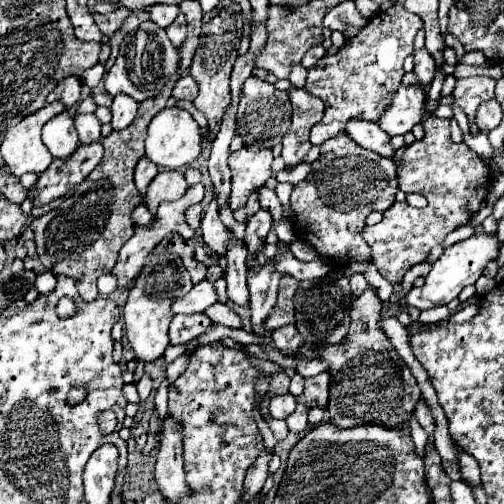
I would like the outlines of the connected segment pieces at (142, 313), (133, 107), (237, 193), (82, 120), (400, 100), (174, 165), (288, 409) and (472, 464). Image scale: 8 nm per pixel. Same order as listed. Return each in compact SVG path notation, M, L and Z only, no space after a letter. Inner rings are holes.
M151 254L147 258L147 264L143 266L141 274L137 276L133 288L129 290L125 310L123 310L123 322L125 322L125 334L129 340L129 346L135 352L135 358L143 364L155 362L163 356L165 348L169 346L169 322L173 318L169 306L175 302L175 298L183 296L183 290L191 290L193 282L189 278L189 272L185 270L181 258L177 254Z
M117 94L113 98L113 104L111 104L111 112L113 112L111 126L113 126L113 130L125 130L133 122L137 108L139 108L139 104L135 100L131 100L127 94L125 96Z
M243 146L237 152L229 154L229 168L231 168L231 196L229 206L231 210L239 210L245 206L249 194L271 178L271 150L269 148L253 148Z
M77 114L75 116L75 128L79 132L81 144L93 144L99 142L101 136L101 122L95 114Z
M399 86L395 96L391 98L389 108L379 118L379 128L387 132L389 136L405 134L409 132L417 122L421 122L423 116L423 88L419 86Z
M177 106L165 108L149 124L147 140L145 140L145 156L157 166L163 166L165 170L181 170L199 158L201 144L203 144L203 134L199 124L193 120L193 116Z
M281 394L271 398L271 416L273 418L287 418L297 406L297 398L293 394Z
M457 448L459 450L459 468L461 474L463 474L463 478L469 482L469 484L473 484L473 486L479 486L479 466L477 466L477 462L475 462L475 458L471 456L471 454L467 454L467 452L463 452L461 448Z

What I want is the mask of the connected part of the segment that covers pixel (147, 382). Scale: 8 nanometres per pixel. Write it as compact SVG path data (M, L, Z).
M143 376L139 382L133 382L133 384L135 384L137 392L139 392L141 402L143 402L143 400L147 400L147 396L149 396L149 394L151 394L151 390L153 390L153 382L151 382L151 378L149 378L149 376Z

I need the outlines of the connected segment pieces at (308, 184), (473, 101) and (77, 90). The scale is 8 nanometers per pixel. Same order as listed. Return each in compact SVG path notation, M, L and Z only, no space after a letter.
M345 132L325 140L319 160L313 162L311 174L295 184L291 192L291 208L297 216L295 234L311 244L317 254L333 258L337 264L351 258L371 258L369 246L363 240L365 218L373 210L387 210L395 202L397 172L391 158L357 146Z
M475 76L475 78L459 78L453 90L453 100L461 108L465 108L467 118L473 120L477 106L483 100L491 100L495 96L495 80L489 76Z
M69 76L67 80L63 80L63 84L55 86L55 90L47 96L47 102L61 102L65 108L73 106L81 96L81 80L77 76Z

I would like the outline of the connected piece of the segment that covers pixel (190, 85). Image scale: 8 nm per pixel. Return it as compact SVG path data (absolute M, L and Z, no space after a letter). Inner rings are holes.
M187 74L187 76L181 76L177 82L175 82L175 88L173 88L173 96L177 100L195 100L199 92L199 86L195 84L195 80Z

